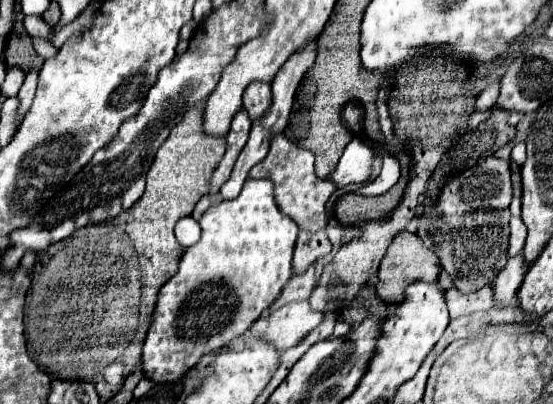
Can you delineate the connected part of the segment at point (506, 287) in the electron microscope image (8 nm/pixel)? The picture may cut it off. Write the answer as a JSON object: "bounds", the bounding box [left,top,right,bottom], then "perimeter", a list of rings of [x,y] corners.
{"bounds":[492,254,528,308],"perimeter":[[[522,254],[508,258],[506,268],[496,276],[496,280],[492,284],[496,308],[506,308],[512,304],[512,298],[516,296],[526,272],[528,272],[528,266],[526,266]]]}

